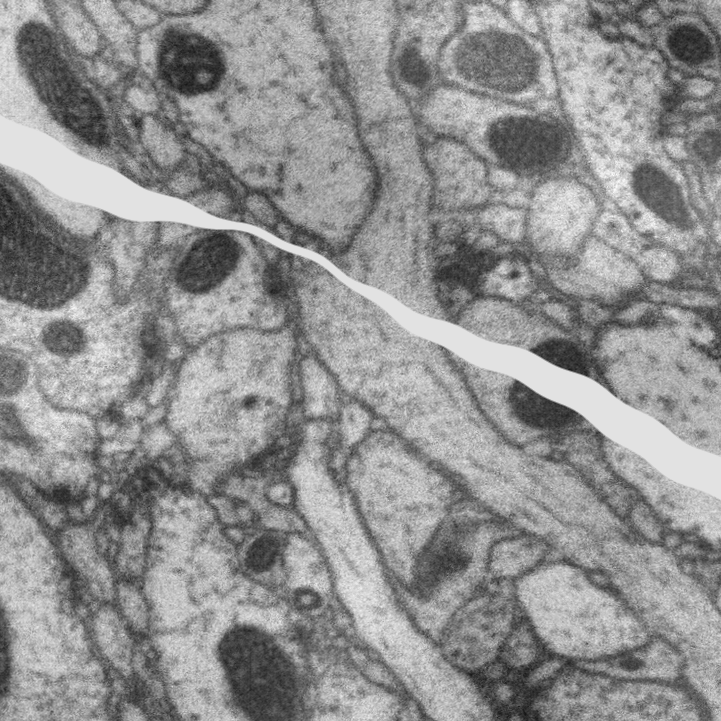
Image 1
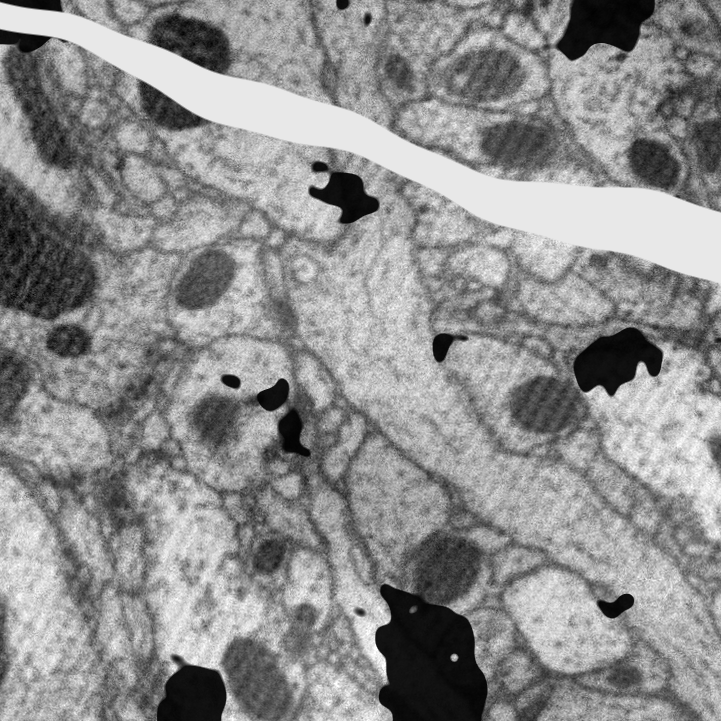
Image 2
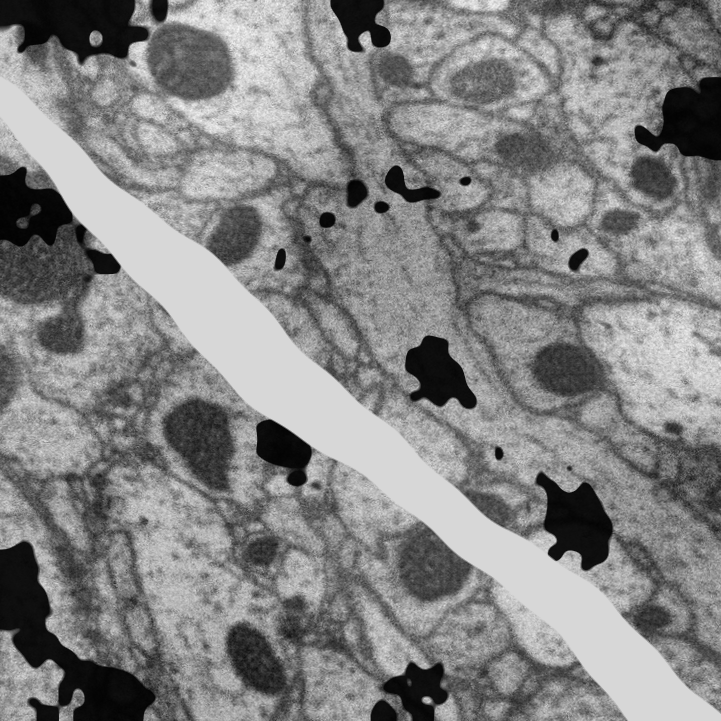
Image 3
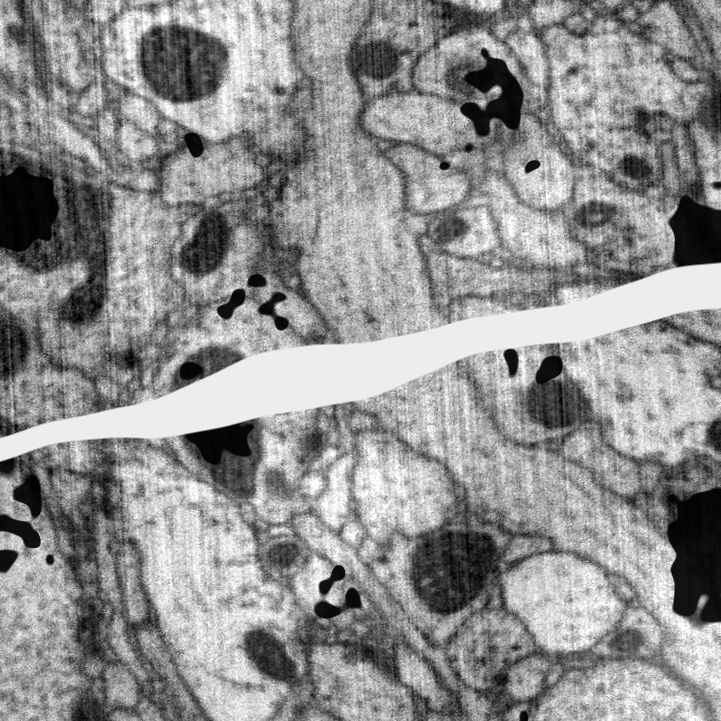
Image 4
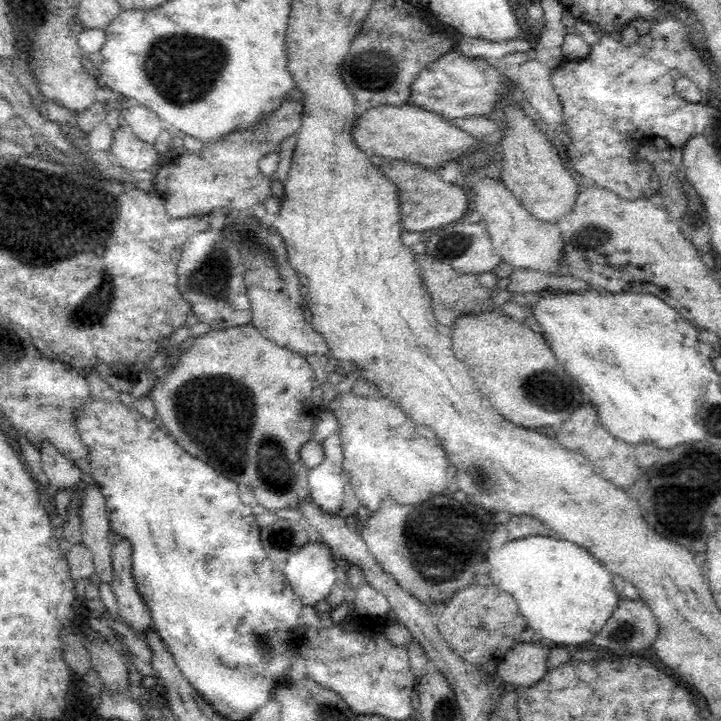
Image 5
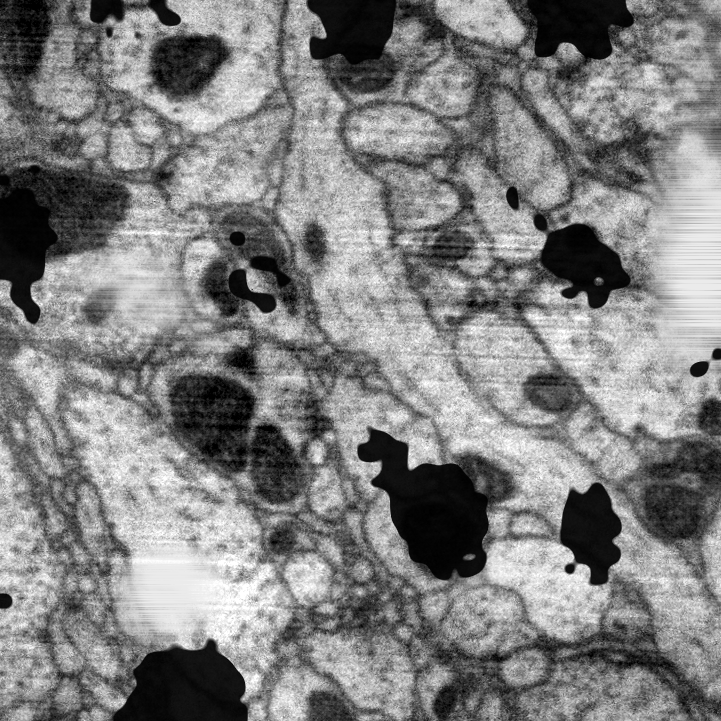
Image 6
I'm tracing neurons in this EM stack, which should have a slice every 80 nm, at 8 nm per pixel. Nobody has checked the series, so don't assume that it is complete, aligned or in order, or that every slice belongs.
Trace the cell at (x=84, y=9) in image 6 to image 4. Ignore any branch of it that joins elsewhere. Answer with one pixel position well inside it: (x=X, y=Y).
(x=102, y=7)

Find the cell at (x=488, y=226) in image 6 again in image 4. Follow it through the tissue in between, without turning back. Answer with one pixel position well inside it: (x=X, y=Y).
(x=544, y=241)

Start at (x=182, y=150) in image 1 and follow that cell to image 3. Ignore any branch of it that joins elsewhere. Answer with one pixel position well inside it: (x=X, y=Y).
(x=159, y=141)

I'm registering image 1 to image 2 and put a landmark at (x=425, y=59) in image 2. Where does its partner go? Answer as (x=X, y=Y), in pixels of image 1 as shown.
(x=435, y=42)

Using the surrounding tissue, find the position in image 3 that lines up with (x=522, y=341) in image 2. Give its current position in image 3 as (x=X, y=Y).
(x=543, y=303)

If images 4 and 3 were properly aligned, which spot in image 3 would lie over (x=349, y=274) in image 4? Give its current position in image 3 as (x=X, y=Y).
(x=376, y=275)

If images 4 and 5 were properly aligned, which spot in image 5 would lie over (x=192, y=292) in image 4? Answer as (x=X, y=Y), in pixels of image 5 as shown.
(x=196, y=314)

